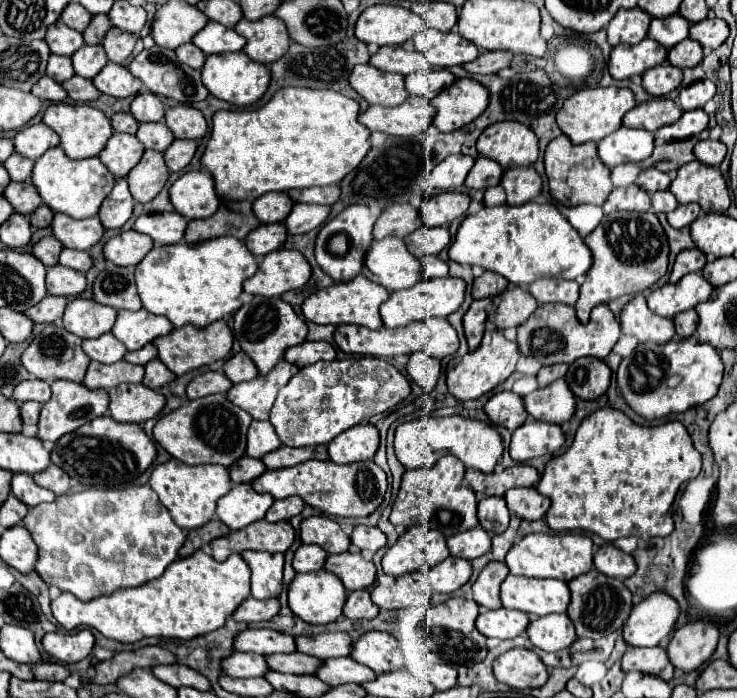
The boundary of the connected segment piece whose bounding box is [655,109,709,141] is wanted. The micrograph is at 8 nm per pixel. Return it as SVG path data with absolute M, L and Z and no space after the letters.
M703 109L699 111L687 111L679 117L679 121L675 121L673 125L665 125L661 127L655 137L663 139L663 141L675 141L675 139L687 139L691 135L699 135L709 123L709 117Z

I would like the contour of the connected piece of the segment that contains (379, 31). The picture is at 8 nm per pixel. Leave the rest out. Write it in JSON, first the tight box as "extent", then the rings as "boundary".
{"extent":[355,5,427,45],"boundary":[[[373,5],[367,7],[355,25],[355,37],[363,43],[401,45],[413,35],[423,31],[427,25],[413,11],[395,5]]]}

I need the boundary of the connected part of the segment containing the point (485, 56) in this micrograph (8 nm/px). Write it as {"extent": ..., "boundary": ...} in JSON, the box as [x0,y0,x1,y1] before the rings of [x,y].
{"extent":[465,51,513,75],"boundary":[[[485,51],[481,53],[475,61],[465,63],[465,71],[469,73],[481,73],[481,75],[489,75],[489,73],[497,73],[505,67],[509,67],[513,59],[511,51]]]}

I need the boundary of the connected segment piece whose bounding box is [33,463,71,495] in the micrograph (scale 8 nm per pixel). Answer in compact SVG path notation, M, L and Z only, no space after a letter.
M51 463L45 471L35 473L33 479L35 479L37 485L41 485L41 487L53 491L55 495L63 495L63 493L67 493L67 489L69 489L69 481L71 481L71 477L69 477L67 473L63 473L61 467L57 467L57 465L53 465L53 463Z

